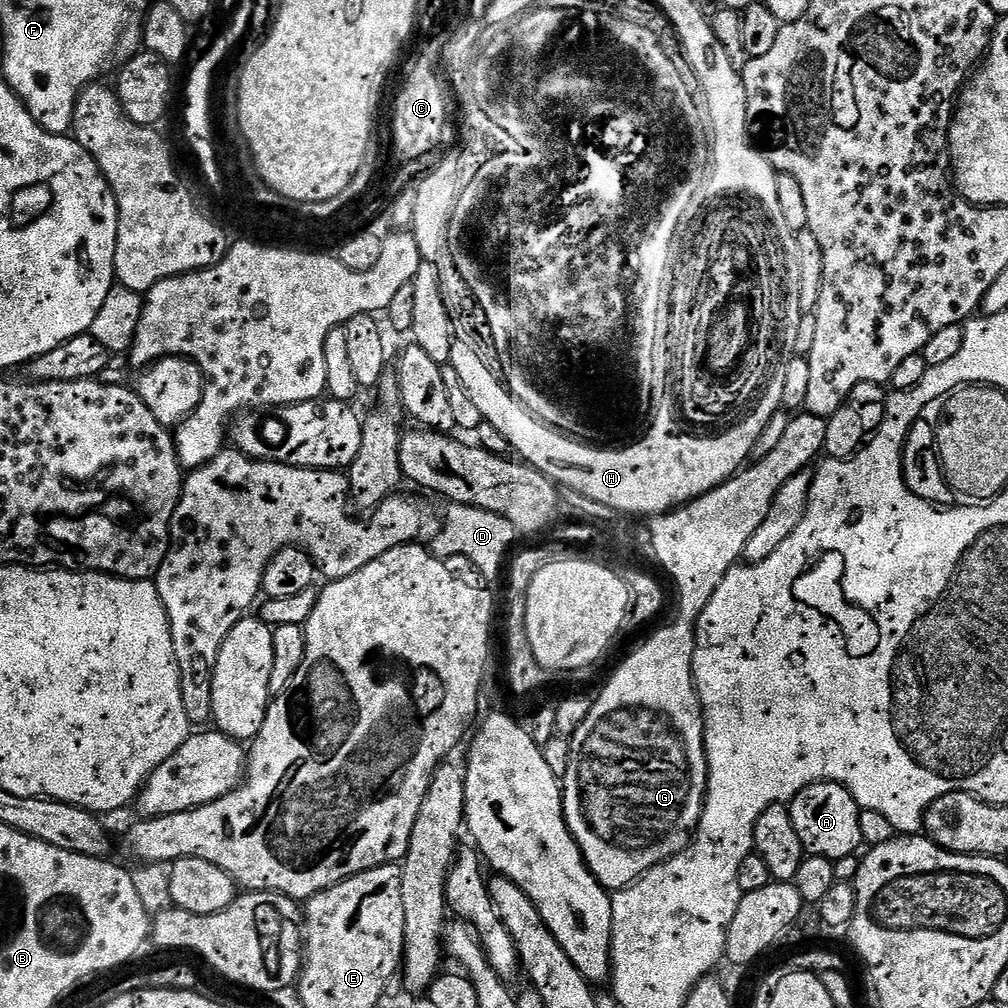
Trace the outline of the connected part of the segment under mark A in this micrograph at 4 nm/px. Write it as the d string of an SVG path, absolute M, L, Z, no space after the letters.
M825 780L811 784L791 800L790 811L794 830L798 830L798 842L802 842L807 855L821 856L835 862L847 856L856 856L859 848L862 848L862 810L856 805L855 798L840 784Z

